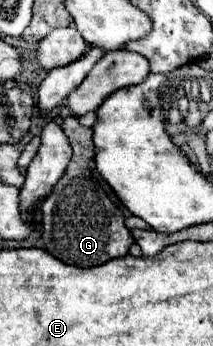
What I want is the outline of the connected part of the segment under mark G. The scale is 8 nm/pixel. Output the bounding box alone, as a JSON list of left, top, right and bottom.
[41,116,135,268]

